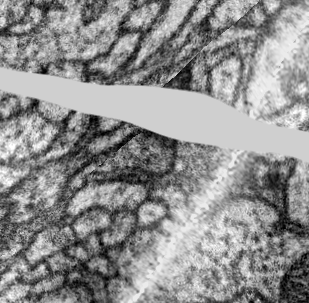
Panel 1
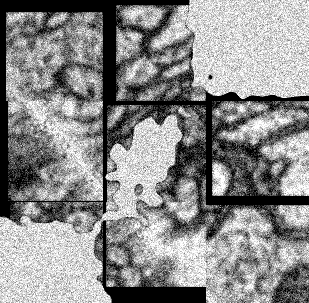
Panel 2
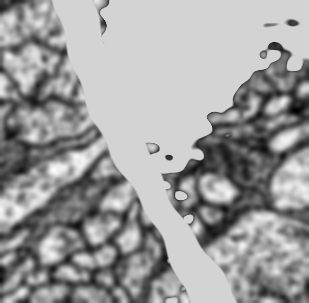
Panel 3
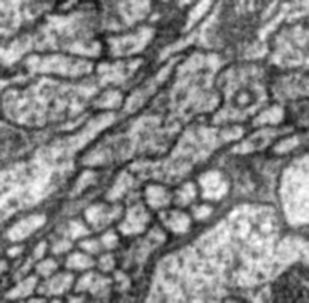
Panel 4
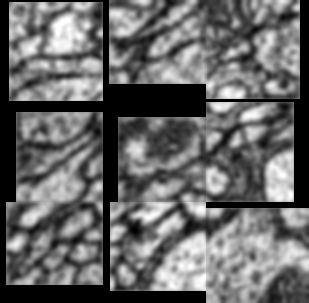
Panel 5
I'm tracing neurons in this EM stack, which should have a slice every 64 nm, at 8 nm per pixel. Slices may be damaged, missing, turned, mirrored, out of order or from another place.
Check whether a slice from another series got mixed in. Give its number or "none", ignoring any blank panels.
none

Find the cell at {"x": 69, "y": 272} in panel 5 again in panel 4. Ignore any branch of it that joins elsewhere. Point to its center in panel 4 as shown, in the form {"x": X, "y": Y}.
{"x": 58, "y": 286}

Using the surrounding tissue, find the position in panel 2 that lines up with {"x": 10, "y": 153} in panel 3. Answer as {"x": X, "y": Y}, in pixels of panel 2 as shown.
{"x": 32, "y": 138}

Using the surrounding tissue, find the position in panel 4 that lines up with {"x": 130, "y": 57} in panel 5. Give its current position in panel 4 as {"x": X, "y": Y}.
{"x": 123, "y": 80}

